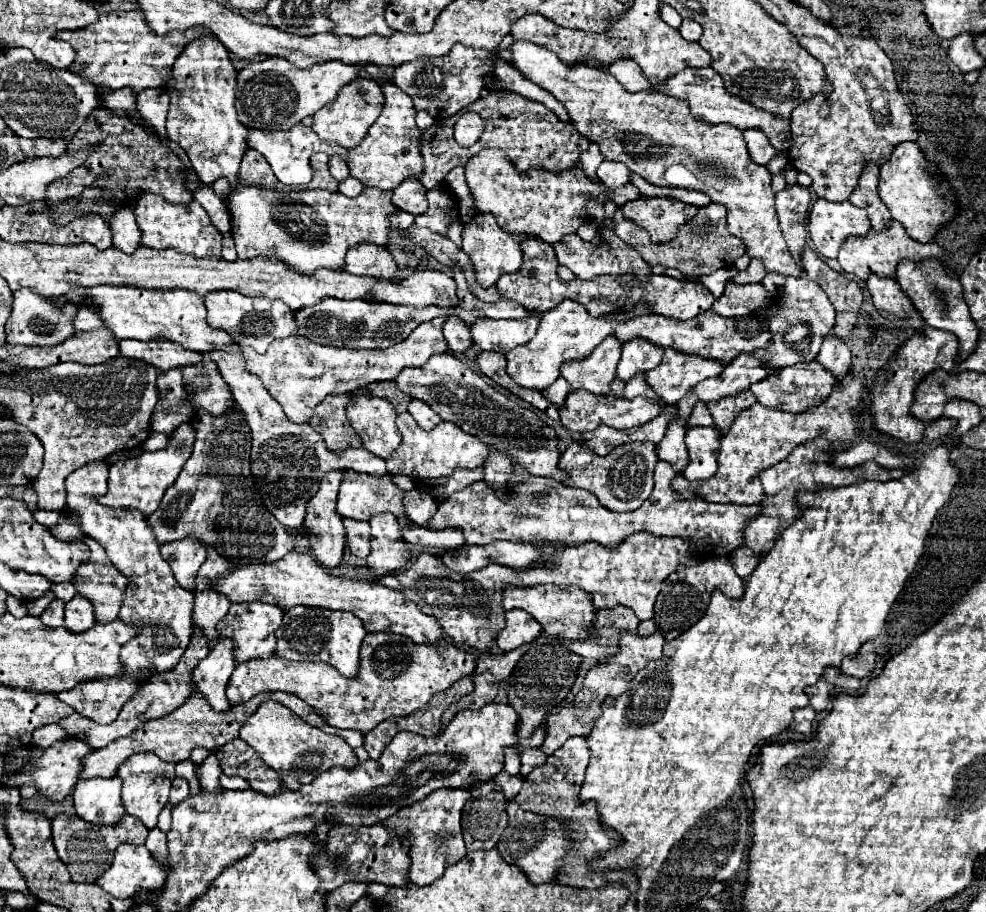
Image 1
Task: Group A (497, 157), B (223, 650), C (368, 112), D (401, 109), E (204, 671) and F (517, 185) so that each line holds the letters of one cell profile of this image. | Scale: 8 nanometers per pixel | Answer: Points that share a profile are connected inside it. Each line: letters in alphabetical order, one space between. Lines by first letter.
A F
B E
C
D

